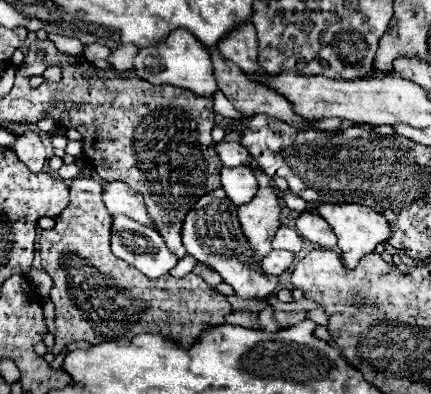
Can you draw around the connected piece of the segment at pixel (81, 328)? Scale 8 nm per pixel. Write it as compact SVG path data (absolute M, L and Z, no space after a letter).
M76 178L70 184L70 204L68 208L56 218L56 226L52 230L40 232L40 256L42 266L50 274L54 286L50 290L50 298L56 306L56 336L53 348L47 351L56 357L64 351L68 344L86 340L90 344L102 344L110 340L134 338L142 332L156 332L166 334L166 324L170 326L214 326L222 324L224 316L230 312L230 302L226 296L210 288L200 276L186 274L182 278L174 278L166 274L164 278L150 280L136 268L120 262L110 252L110 226L112 218L102 202L102 188L104 182L96 182L92 178Z

